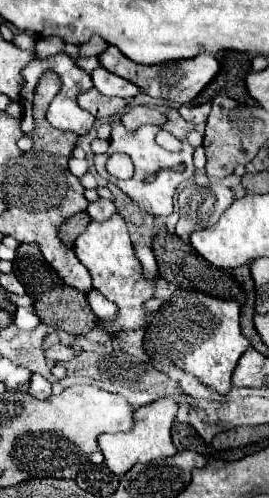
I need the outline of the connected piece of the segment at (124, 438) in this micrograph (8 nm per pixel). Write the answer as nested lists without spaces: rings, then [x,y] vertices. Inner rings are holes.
[[[161,398],[157,402],[145,404],[135,412],[135,428],[129,432],[117,432],[117,434],[101,434],[99,436],[99,450],[105,456],[107,468],[121,476],[127,470],[131,470],[137,462],[151,462],[165,456],[175,456],[177,448],[171,442],[171,426],[177,414],[177,402],[171,398]]]

